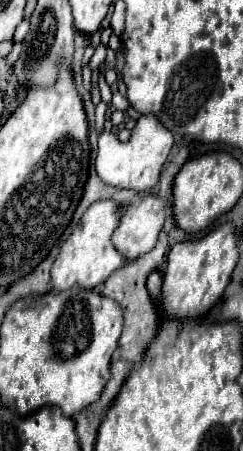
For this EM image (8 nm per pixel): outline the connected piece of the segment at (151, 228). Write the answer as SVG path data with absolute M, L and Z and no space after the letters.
M145 194L137 204L125 208L119 228L113 234L115 248L129 260L149 252L163 228L167 200L159 194Z

